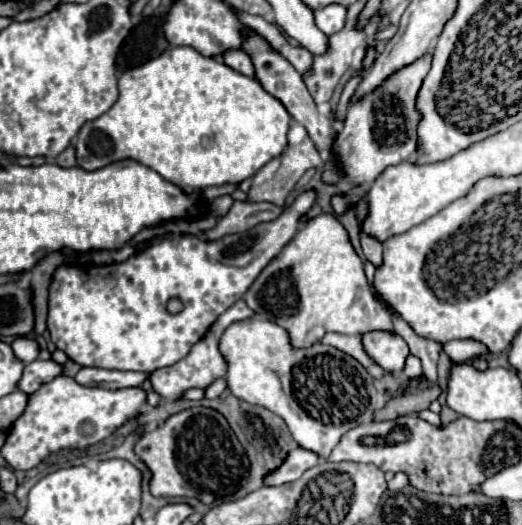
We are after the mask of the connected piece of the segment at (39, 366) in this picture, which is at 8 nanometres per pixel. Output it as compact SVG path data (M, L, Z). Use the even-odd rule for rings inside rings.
M35 359L35 361L31 361L31 363L25 365L23 375L21 375L19 383L17 383L17 389L23 391L23 393L27 393L27 395L31 395L31 393L35 393L43 383L47 383L47 381L51 381L53 377L61 375L61 371L63 371L63 367L57 365L57 363L51 361L51 359L49 359L49 361Z

